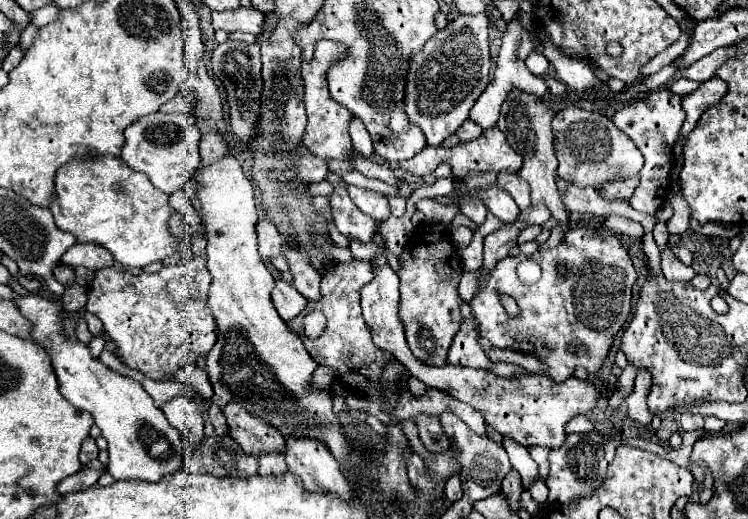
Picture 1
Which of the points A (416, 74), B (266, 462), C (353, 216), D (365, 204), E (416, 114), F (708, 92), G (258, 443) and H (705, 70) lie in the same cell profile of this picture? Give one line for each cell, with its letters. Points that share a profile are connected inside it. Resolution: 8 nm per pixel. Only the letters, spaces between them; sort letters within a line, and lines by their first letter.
A E
B
C
D
F
G
H

